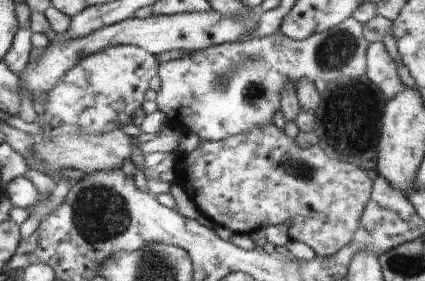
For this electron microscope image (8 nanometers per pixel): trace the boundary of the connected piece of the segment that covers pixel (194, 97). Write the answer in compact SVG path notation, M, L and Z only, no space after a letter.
M352 16L323 32L315 33L303 40L293 40L280 31L248 41L210 46L201 51L186 52L184 57L158 64L161 89L157 92L157 109L162 110L168 121L179 121L190 132L196 133L200 141L225 140L230 136L245 134L258 127L274 124L272 117L281 107L282 90L293 82L312 82L342 78L366 77L366 54L369 43L362 35L363 23Z

